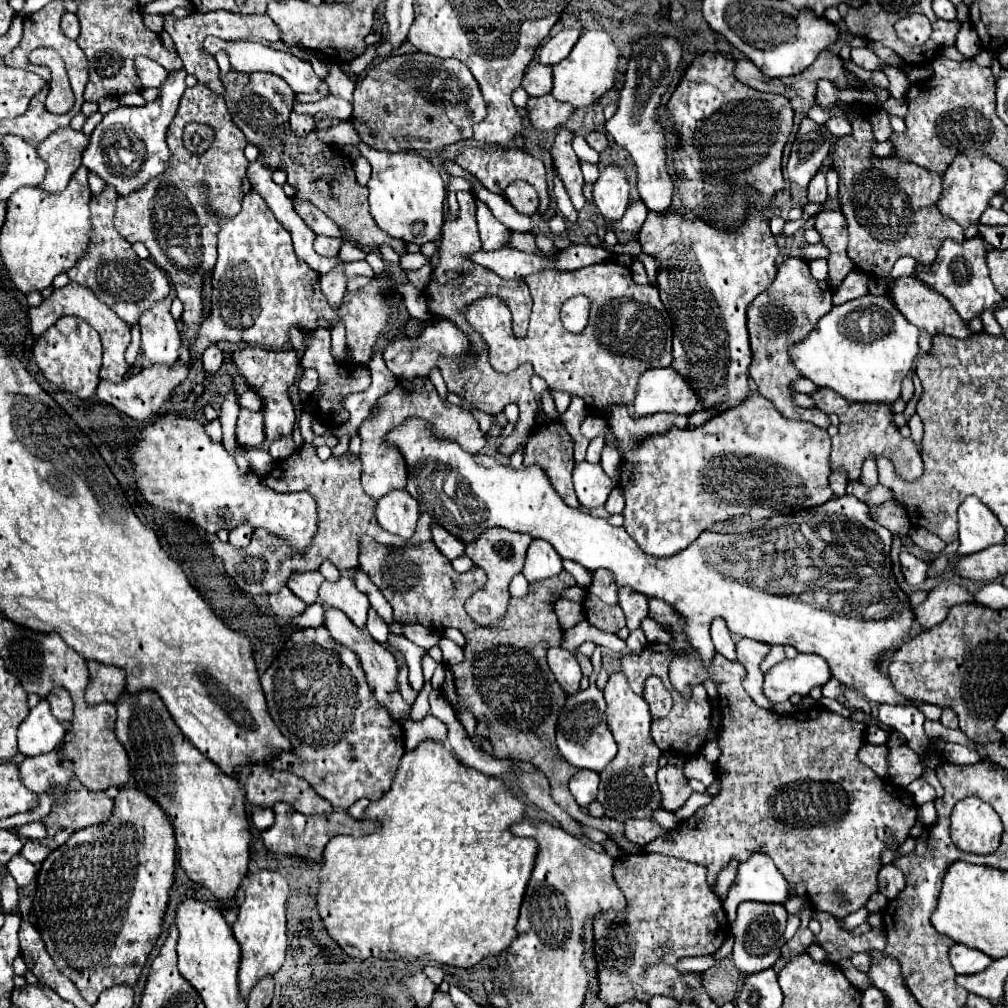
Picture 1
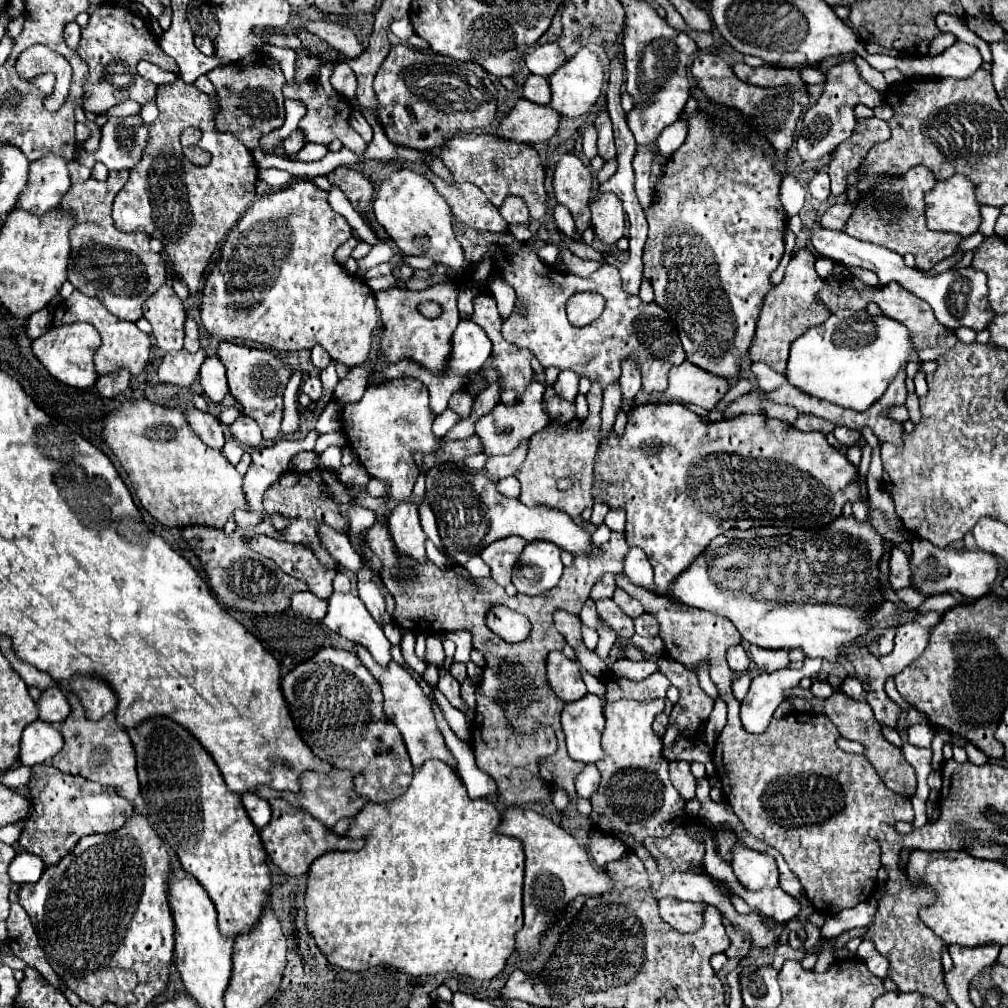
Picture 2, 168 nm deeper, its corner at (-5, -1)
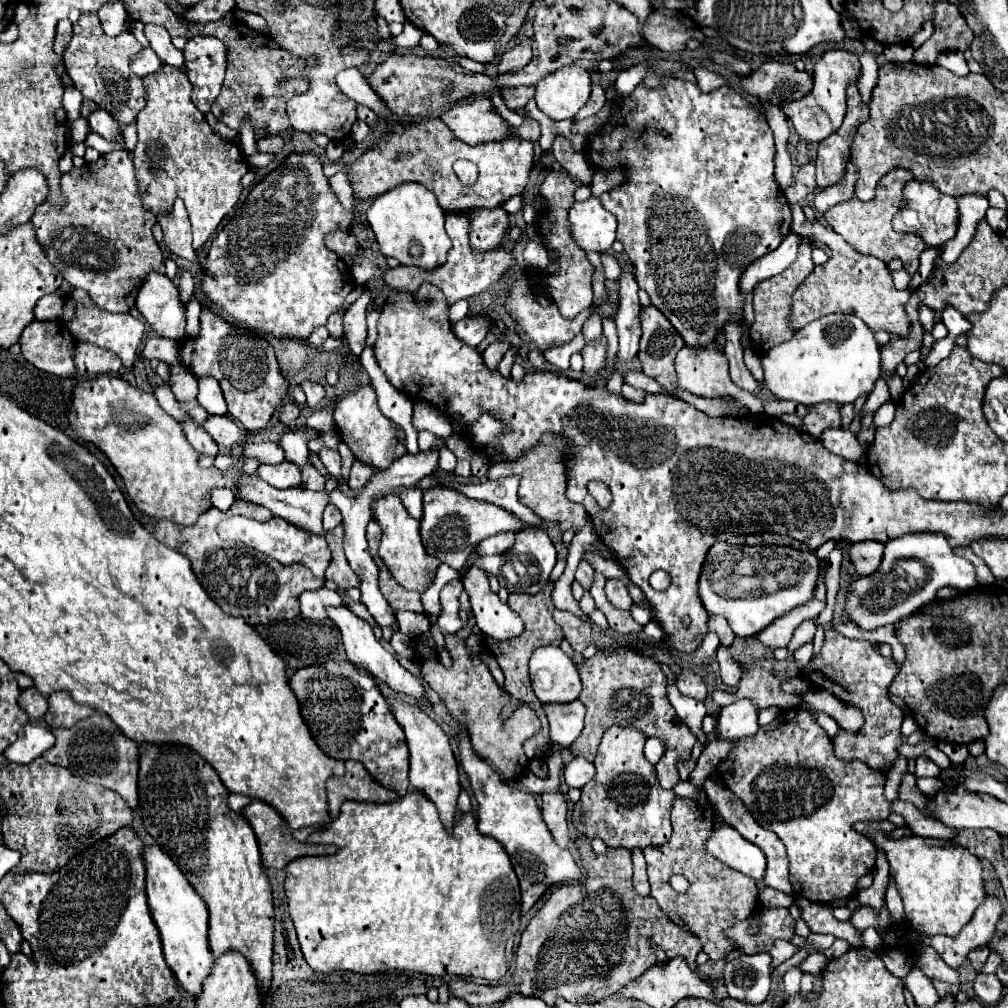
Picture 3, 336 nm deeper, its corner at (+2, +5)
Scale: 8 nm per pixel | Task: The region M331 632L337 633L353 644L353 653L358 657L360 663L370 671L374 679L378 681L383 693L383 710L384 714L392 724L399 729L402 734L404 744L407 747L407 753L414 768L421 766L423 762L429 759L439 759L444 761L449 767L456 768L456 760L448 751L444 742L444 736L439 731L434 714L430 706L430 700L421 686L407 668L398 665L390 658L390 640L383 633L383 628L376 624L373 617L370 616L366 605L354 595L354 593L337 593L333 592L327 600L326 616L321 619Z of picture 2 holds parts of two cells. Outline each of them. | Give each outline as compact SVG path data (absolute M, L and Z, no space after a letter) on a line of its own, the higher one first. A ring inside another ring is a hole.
M331 593L330 598L327 600L326 616L321 619L321 622L331 632L337 633L338 636L345 639L349 639L352 644L358 644L367 649L367 652L370 653L371 657L378 664L385 666L390 662L390 648L393 645L390 644L387 635L383 633L383 628L377 625L373 617L370 616L366 605L354 593Z
M353 644L353 653L355 657L358 657L360 663L370 671L374 679L378 681L383 693L384 714L402 734L404 744L407 747L407 753L410 754L414 768L418 768L418 766L421 766L423 762L429 759L439 759L448 764L449 767L456 768L456 760L448 751L444 742L444 736L442 736L442 732L439 731L436 725L430 700L424 695L424 691L420 688L421 686L410 675L407 668L398 665L398 663L392 660L390 660L388 665L380 665L371 657L367 649L358 644Z

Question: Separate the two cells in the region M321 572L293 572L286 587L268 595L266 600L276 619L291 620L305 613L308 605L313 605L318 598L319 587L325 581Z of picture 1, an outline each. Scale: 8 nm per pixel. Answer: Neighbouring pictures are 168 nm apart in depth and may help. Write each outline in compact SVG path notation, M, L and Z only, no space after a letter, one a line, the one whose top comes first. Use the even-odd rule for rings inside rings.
M293 572L286 587L289 587L305 605L313 605L318 598L319 587L325 581L321 572Z
M289 587L281 588L279 592L268 595L266 600L271 602L267 604L278 620L294 620L295 617L305 613L308 608L308 605L305 605Z

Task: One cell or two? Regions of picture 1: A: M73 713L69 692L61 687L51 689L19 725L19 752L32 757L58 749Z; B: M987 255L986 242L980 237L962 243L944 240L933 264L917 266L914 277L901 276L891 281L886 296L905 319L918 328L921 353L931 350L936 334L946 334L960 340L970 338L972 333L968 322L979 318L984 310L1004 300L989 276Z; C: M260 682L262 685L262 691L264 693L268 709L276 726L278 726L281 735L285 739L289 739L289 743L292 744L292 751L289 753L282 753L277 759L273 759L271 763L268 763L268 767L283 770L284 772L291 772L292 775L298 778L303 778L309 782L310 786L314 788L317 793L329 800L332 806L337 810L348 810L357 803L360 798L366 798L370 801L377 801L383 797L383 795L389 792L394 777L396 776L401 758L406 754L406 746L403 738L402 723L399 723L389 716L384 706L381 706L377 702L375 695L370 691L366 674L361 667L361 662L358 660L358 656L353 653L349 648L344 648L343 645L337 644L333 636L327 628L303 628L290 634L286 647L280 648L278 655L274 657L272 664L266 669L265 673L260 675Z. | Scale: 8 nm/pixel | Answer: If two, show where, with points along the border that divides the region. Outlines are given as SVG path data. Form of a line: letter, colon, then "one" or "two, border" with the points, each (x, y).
A: two, border (42, 698), (47, 701), (51, 712), (65, 724)
B: two, border (914, 277), (940, 293), (951, 304), (954, 311), (967, 323)
C: one

